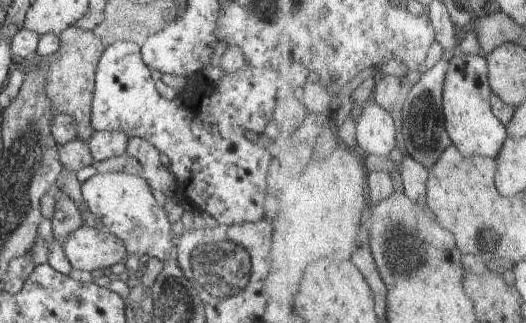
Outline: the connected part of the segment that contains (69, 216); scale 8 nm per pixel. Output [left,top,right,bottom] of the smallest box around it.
[52,193,82,246]

